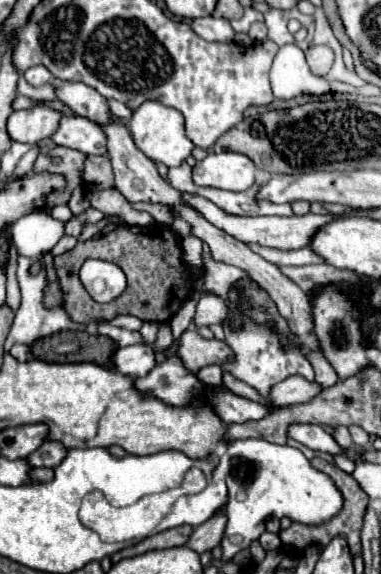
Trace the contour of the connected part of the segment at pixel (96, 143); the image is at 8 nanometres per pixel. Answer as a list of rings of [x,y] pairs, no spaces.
[[[61,117],[59,129],[51,135],[51,141],[55,145],[71,147],[77,151],[83,151],[87,155],[105,155],[107,153],[107,141],[103,131],[97,123],[89,121],[87,117]]]

